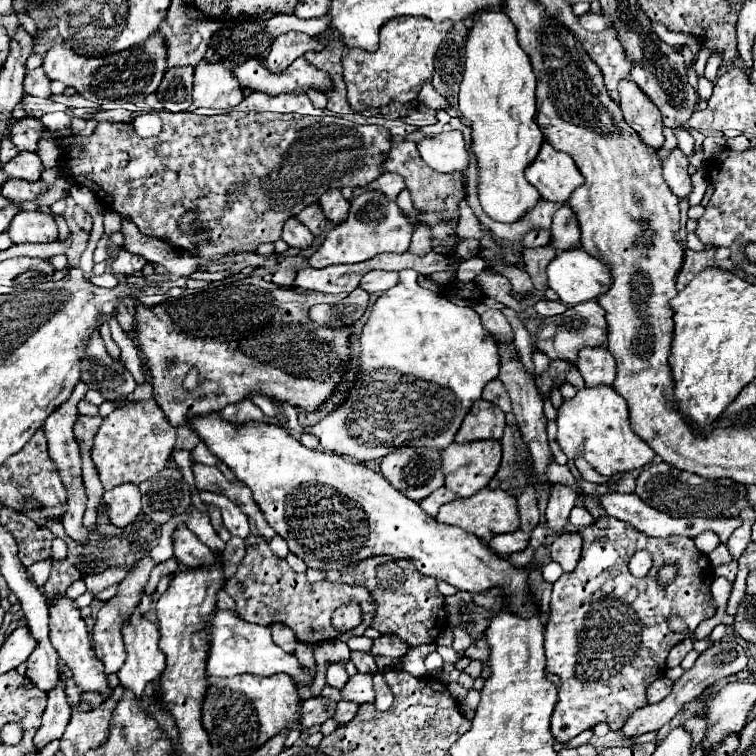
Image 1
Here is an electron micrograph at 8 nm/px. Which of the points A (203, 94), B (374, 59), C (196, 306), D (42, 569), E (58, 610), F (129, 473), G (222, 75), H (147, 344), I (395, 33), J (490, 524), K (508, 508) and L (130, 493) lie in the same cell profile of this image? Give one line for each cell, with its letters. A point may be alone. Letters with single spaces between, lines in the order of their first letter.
A G
B I
C H
D
E
F
J K
L

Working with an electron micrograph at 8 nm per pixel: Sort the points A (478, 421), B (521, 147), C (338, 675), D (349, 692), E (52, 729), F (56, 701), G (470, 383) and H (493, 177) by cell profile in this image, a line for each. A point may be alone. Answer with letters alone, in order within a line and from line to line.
A
B H
C
D
E F
G

